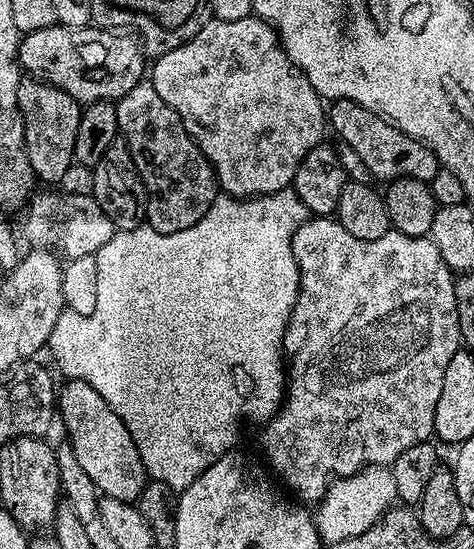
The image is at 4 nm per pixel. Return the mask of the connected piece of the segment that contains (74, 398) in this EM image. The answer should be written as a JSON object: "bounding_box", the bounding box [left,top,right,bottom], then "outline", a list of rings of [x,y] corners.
{"bounding_box":[57,379,149,503],"outline":[[[68,379],[57,391],[57,415],[61,423],[63,419],[63,427],[67,430],[65,439],[71,444],[73,457],[77,457],[77,465],[85,469],[89,481],[93,481],[100,496],[122,503],[135,503],[143,492],[144,485],[149,482],[149,476],[141,461],[141,453],[137,453],[137,445],[133,445],[133,437],[129,437],[129,429],[125,429],[125,421],[121,421],[121,417],[117,417],[113,409],[109,409],[105,397],[101,397],[101,393],[93,389],[93,385],[85,385],[85,381]]]}

